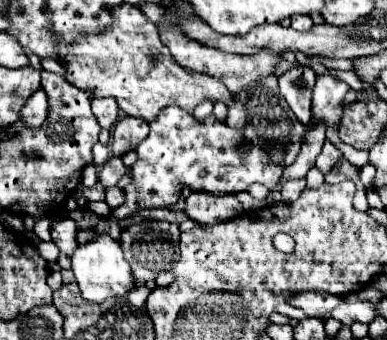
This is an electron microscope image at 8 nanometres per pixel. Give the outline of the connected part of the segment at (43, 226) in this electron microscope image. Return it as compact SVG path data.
M49 216L42 218L35 224L33 231L39 239L43 241L50 241L52 239L50 234L50 224Z

